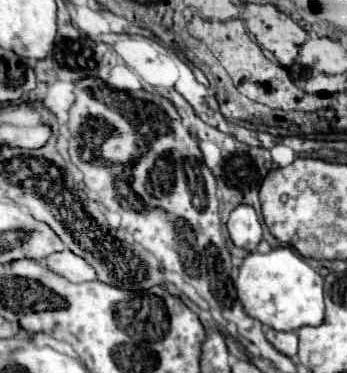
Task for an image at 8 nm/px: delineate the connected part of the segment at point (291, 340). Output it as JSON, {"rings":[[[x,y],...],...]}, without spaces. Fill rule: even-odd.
{"rings":[[[270,329],[266,333],[266,339],[284,355],[288,357],[294,357],[298,353],[298,335],[294,331],[274,331]]]}

